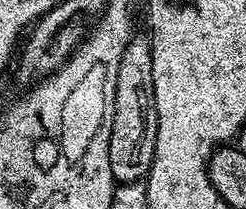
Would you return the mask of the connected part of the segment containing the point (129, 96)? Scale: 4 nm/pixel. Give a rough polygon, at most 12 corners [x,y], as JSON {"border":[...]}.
{"border":[[147,34],[118,61],[110,173],[147,180],[158,137]]}

